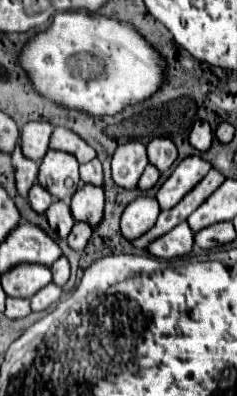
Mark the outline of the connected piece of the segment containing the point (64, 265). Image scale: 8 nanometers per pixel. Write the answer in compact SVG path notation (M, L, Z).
M65 256L55 260L51 264L51 272L53 272L53 282L59 282L63 286L69 280L69 260Z

